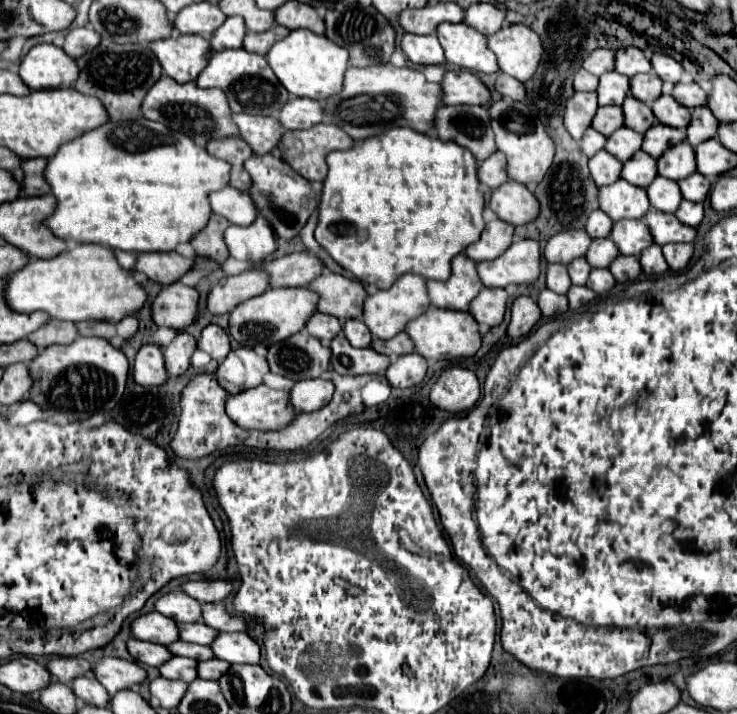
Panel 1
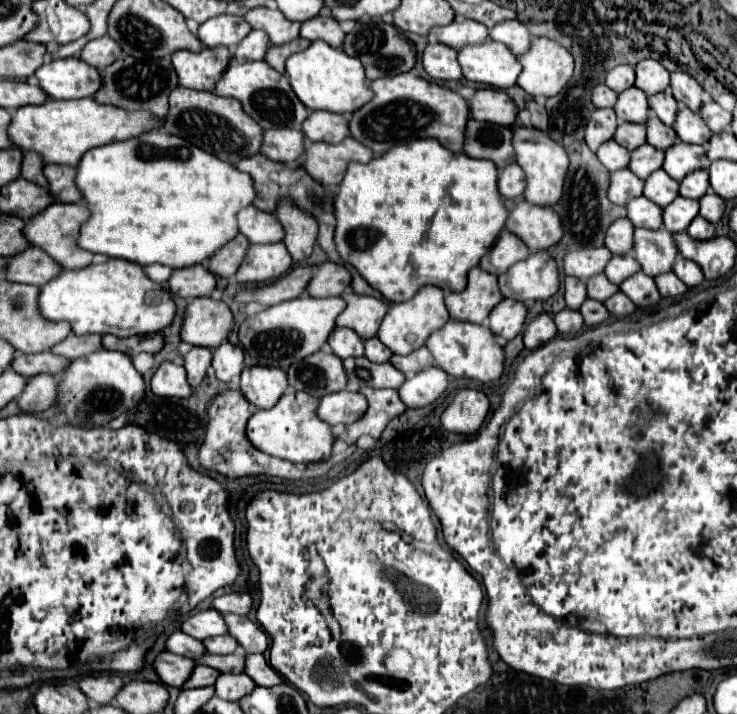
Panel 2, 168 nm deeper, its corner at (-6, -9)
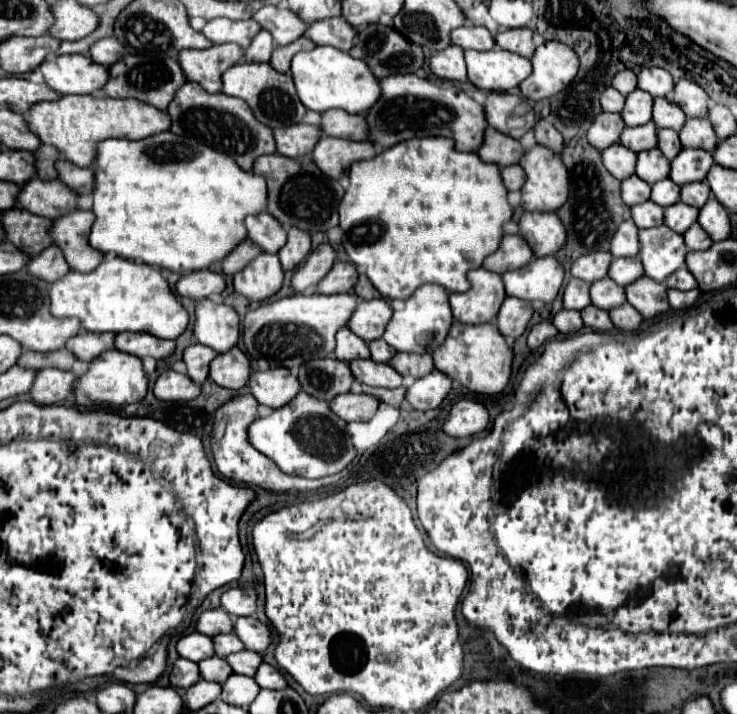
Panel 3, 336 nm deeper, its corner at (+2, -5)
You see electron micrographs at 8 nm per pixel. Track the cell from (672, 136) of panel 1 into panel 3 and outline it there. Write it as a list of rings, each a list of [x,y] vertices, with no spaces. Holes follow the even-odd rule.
[[[684,148],[672,162],[670,178],[676,184],[690,184],[690,182],[702,182],[706,178],[706,172],[714,164],[710,152],[700,148]]]

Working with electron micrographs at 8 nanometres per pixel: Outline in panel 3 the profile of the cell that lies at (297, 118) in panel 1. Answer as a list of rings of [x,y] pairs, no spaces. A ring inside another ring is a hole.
[[[326,110],[322,114],[320,128],[326,136],[348,138],[348,140],[366,140],[366,120],[360,114],[348,114],[344,110]]]

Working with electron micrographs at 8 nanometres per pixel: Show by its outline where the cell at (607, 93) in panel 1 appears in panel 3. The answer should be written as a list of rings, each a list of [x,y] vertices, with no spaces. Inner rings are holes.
[[[636,90],[626,96],[626,106],[622,110],[622,118],[626,126],[642,126],[652,120],[652,104],[654,98],[648,92]]]

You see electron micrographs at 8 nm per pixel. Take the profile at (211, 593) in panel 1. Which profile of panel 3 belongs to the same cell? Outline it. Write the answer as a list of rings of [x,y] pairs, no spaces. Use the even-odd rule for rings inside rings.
[[[230,588],[222,594],[222,608],[232,616],[252,616],[256,612],[256,598],[254,588]]]

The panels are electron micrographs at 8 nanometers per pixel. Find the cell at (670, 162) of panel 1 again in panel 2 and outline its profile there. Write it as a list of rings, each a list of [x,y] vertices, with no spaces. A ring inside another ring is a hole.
[[[698,170],[698,172],[690,172],[684,180],[680,180],[680,196],[684,198],[702,198],[708,192],[710,184],[708,184],[708,172],[706,170]]]

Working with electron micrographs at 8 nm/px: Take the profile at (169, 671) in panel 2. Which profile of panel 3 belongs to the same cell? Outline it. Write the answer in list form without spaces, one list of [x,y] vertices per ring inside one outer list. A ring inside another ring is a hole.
[[[180,658],[176,664],[174,664],[174,670],[172,670],[172,676],[170,676],[170,684],[174,688],[190,688],[190,684],[196,684],[200,680],[200,670],[198,670],[198,664],[196,662],[190,662],[186,658]]]

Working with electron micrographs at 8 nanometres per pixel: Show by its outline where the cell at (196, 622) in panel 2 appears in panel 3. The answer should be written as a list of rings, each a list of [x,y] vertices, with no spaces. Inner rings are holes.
[[[216,608],[216,610],[206,610],[200,614],[198,618],[198,632],[206,634],[206,636],[218,636],[218,634],[228,634],[234,630],[234,618],[222,610],[222,608]]]

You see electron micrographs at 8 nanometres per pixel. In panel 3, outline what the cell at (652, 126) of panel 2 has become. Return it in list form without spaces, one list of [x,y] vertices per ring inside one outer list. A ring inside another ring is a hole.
[[[668,128],[658,130],[658,148],[662,150],[664,156],[668,156],[668,160],[672,160],[672,156],[682,150],[682,144],[678,140],[678,132],[668,130]]]

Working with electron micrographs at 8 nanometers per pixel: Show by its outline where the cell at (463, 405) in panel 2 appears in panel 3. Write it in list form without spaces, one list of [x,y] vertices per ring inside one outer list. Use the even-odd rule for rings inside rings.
[[[460,400],[452,406],[448,420],[444,422],[444,432],[454,438],[468,438],[480,434],[488,428],[488,410],[474,400]]]

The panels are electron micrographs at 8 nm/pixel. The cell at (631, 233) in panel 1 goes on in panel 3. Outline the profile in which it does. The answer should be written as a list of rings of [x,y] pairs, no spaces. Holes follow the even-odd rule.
[[[666,224],[640,230],[640,258],[648,278],[664,282],[672,272],[684,266],[686,244],[684,238]]]

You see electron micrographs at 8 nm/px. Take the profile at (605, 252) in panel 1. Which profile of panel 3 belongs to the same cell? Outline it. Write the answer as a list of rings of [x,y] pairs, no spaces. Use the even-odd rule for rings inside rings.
[[[638,256],[634,258],[614,258],[612,264],[610,264],[610,272],[608,276],[620,284],[620,286],[626,286],[626,284],[632,284],[634,280],[642,278],[642,262],[638,260]]]

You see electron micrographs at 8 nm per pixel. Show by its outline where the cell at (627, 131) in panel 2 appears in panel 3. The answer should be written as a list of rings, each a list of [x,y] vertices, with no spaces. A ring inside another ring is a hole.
[[[648,122],[644,126],[636,126],[636,128],[624,128],[622,132],[622,144],[634,152],[642,152],[642,150],[650,150],[658,146],[658,136],[656,136],[658,128],[654,122]]]

